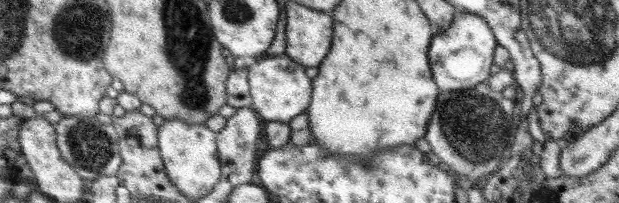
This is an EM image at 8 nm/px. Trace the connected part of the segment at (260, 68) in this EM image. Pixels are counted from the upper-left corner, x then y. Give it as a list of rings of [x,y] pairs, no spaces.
[[[280,54],[279,56],[265,56],[259,61],[252,61],[248,67],[248,85],[250,86],[250,95],[252,98],[251,108],[264,122],[279,121],[288,123],[292,118],[305,112],[311,102],[312,80],[307,77],[305,67],[291,60],[285,54]]]

